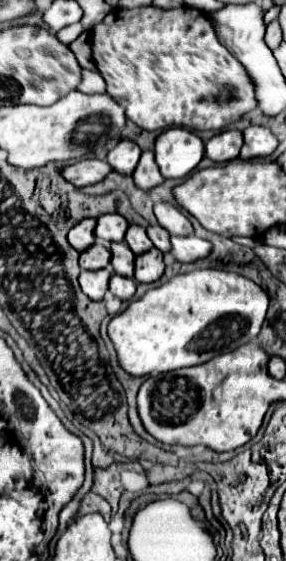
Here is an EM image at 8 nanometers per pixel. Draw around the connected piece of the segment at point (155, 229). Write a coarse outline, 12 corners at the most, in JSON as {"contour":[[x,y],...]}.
{"contour":[[161,225],[147,227],[147,235],[159,251],[165,263],[173,261],[169,253],[169,233]]}

